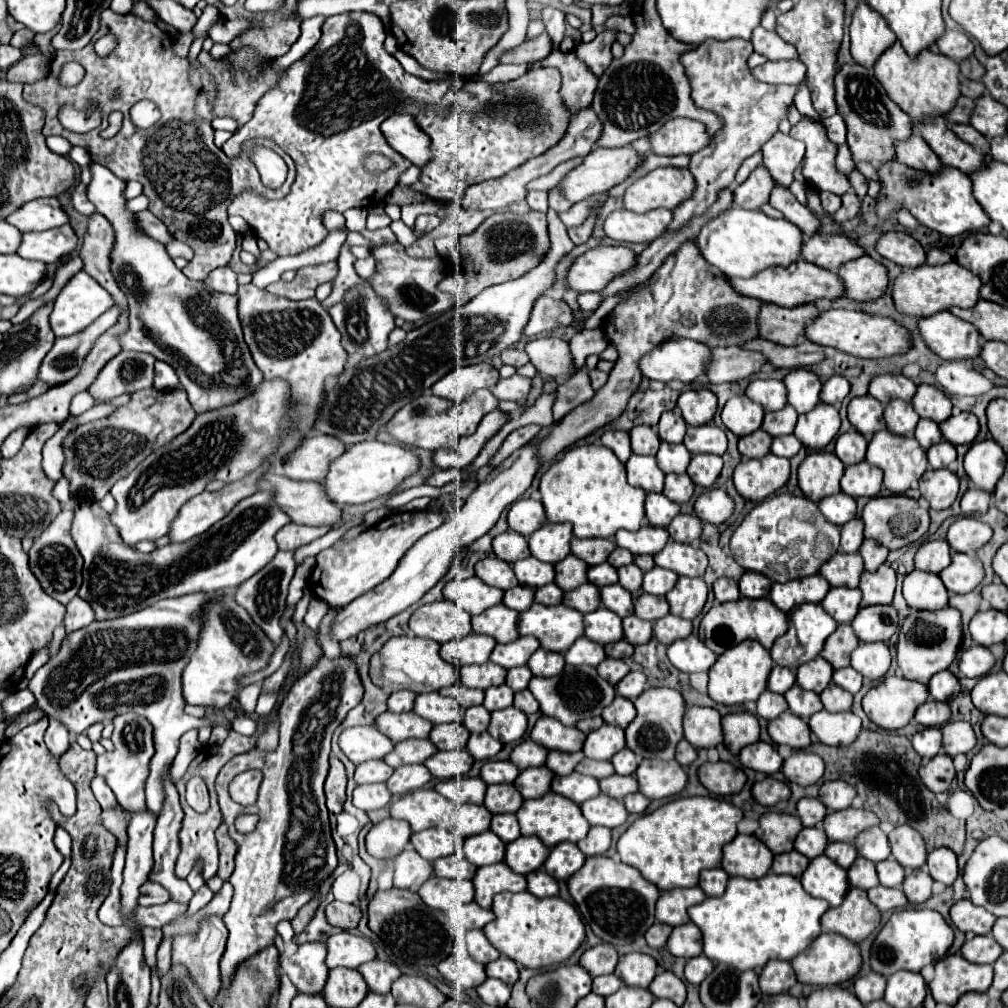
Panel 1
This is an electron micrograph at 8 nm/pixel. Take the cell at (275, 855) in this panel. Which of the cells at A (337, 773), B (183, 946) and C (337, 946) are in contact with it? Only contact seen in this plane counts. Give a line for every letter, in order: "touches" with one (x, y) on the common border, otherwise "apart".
A: touches (324, 783)
B: touches (222, 956)
C: apart

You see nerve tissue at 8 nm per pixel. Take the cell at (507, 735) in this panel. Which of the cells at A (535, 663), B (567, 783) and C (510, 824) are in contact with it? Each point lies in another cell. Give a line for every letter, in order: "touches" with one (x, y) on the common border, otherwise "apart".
A: apart
B: apart
C: apart

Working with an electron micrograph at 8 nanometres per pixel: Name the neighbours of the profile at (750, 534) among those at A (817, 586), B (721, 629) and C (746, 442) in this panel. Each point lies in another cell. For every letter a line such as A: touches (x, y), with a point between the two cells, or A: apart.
A: touches (795, 579)
B: apart
C: apart

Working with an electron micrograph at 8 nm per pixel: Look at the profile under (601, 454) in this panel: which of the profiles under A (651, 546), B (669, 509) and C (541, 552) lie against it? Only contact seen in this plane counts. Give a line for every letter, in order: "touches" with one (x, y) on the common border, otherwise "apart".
A: touches (628, 529)
B: touches (644, 507)
C: touches (563, 522)

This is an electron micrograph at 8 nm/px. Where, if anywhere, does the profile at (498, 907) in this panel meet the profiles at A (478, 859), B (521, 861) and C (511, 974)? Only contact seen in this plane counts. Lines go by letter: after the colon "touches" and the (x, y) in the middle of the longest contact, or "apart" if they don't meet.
A: apart
B: apart
C: touches (511, 959)

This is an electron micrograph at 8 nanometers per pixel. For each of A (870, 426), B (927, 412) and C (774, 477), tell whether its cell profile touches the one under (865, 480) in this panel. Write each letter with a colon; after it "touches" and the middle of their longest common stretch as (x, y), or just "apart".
A: apart
B: apart
C: apart

